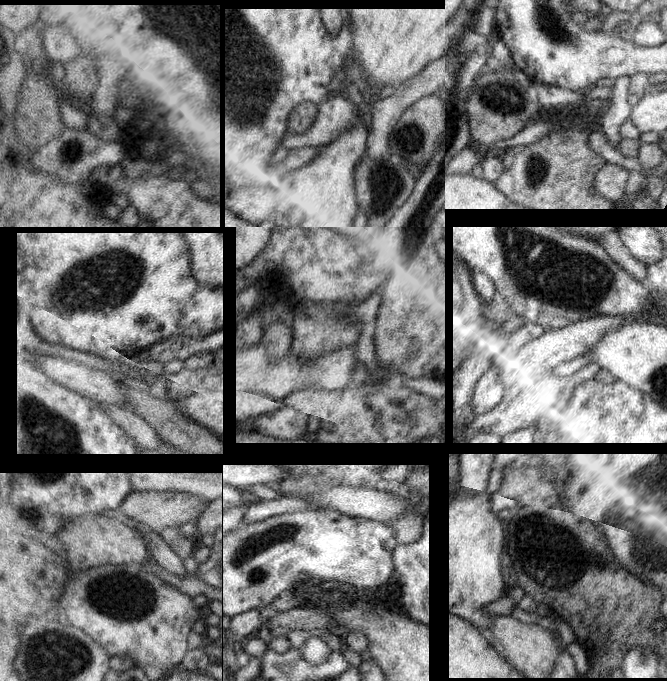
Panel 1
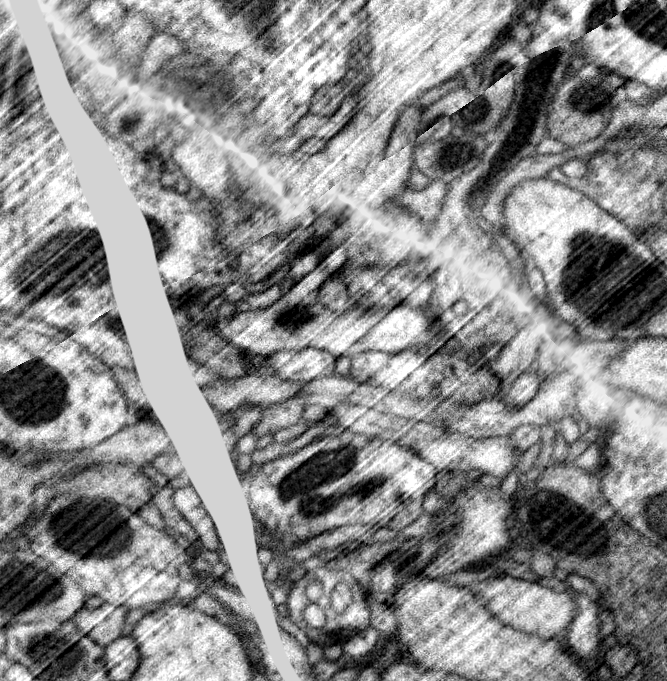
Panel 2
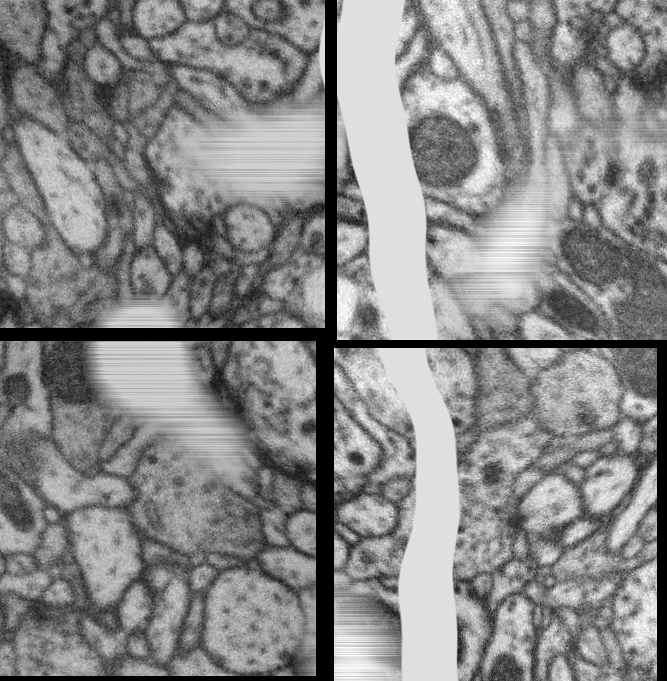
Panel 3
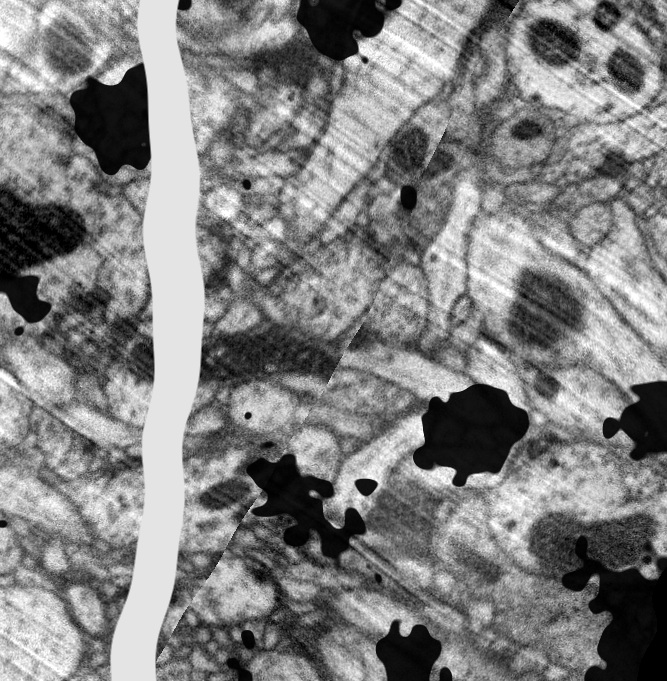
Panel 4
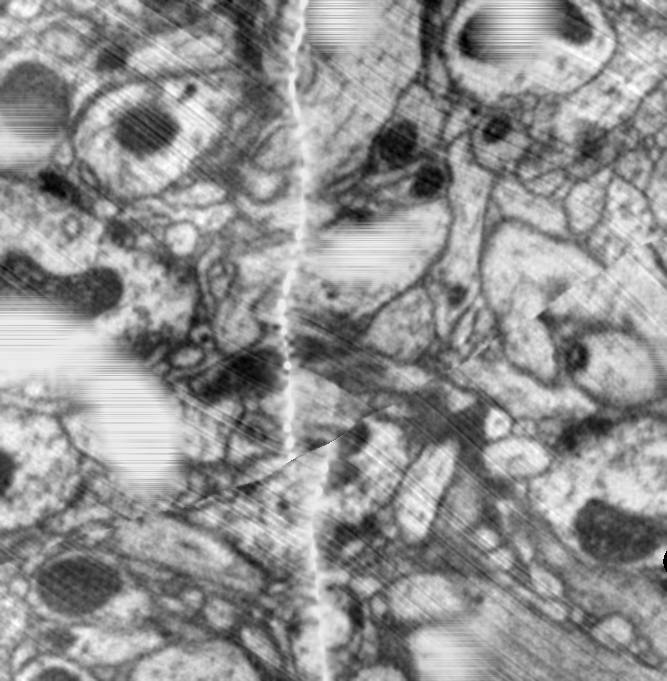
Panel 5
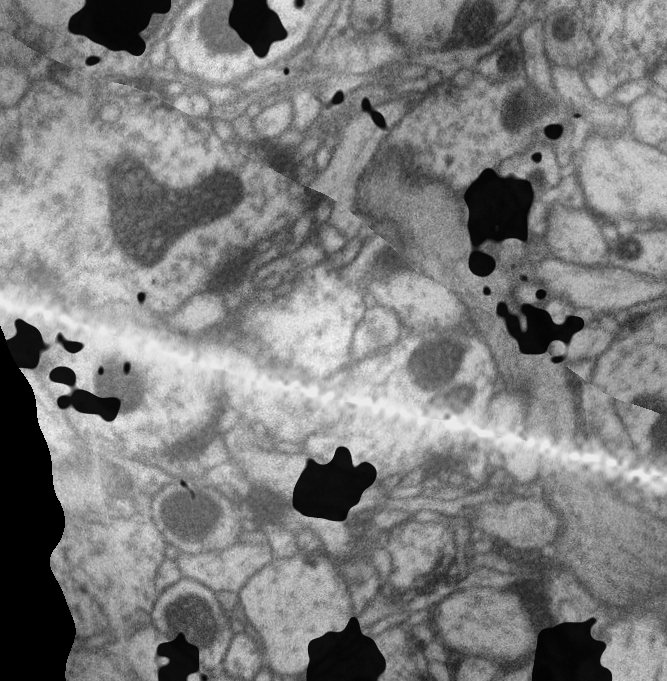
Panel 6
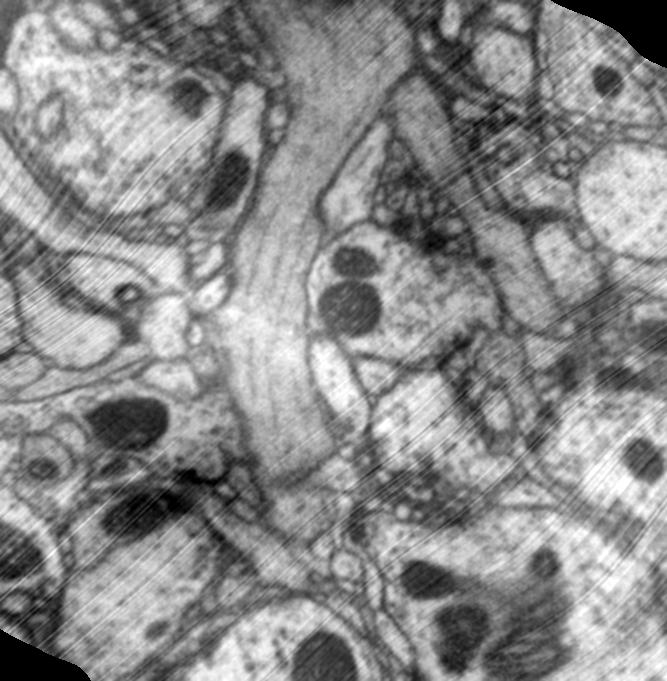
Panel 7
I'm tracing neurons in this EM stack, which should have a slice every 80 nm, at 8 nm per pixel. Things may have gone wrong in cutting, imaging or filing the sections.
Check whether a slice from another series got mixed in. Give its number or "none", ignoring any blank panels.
3

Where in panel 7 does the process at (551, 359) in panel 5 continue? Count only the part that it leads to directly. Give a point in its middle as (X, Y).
(162, 321)

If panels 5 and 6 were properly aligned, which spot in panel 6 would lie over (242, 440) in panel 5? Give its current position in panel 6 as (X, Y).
(365, 342)

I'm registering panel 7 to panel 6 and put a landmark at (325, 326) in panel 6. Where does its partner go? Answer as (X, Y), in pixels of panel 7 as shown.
(415, 409)

